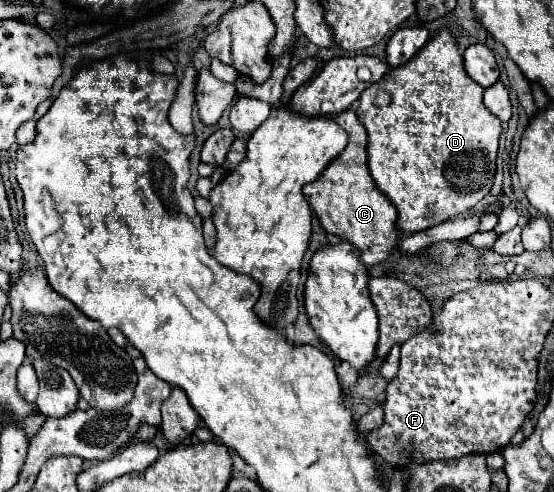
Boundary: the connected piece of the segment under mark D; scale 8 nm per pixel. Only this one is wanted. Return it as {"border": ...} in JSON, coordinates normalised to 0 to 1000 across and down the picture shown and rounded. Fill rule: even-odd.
{"border":[[[792,59],[745,120],[706,140],[688,165],[670,169],[648,197],[644,238],[666,274],[662,335],[670,360],[684,388],[717,421],[720,470],[756,474],[810,441],[847,433],[883,392],[894,360],[904,246],[875,222],[872,177],[839,148],[825,75],[810,59]]]}

